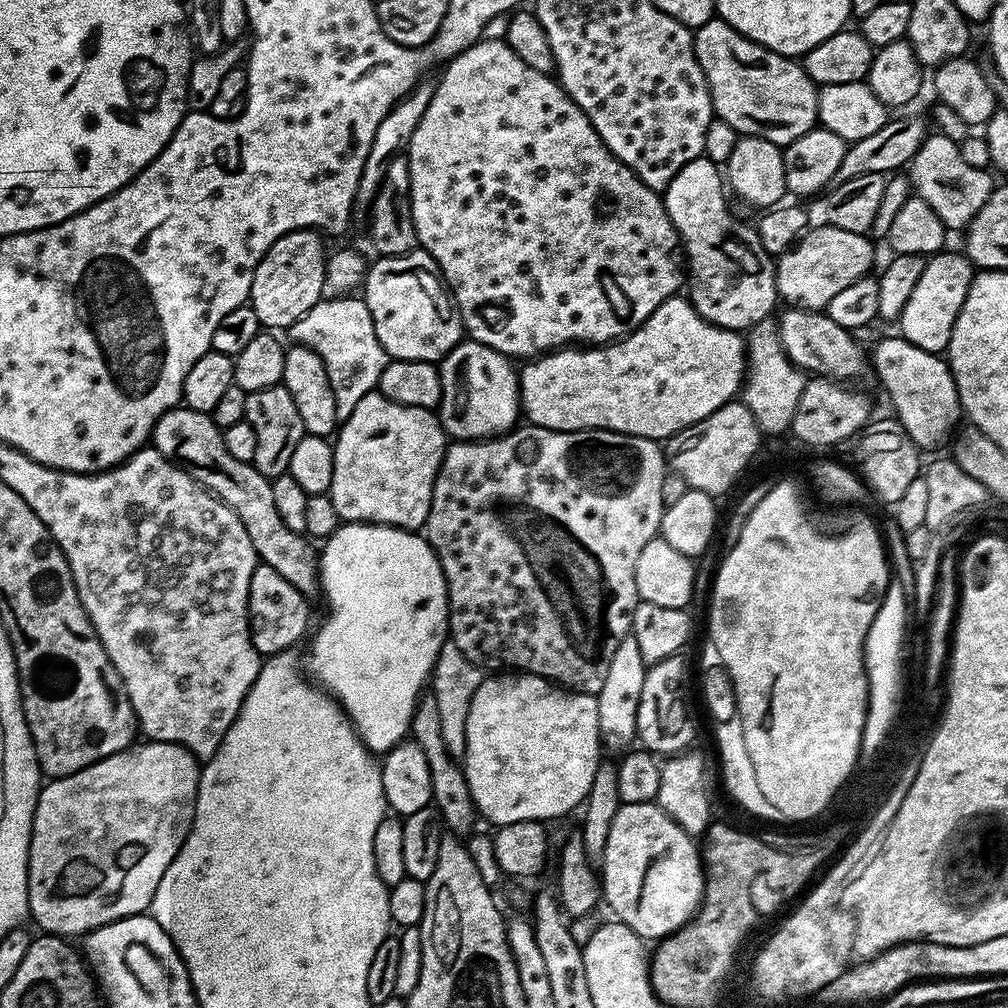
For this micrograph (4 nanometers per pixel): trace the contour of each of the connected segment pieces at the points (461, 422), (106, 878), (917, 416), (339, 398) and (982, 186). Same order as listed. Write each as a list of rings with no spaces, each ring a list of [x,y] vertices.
[[[471,338],[461,339],[442,359],[438,361],[442,394],[438,405],[440,425],[453,441],[487,440],[493,436],[502,436],[517,427],[521,419],[520,377],[517,369],[512,369],[513,361],[498,350],[486,346]]]
[[[148,740],[143,742],[144,744],[140,743],[133,743],[123,748],[118,754],[110,754],[69,776],[49,779],[41,787],[40,797],[34,810],[30,854],[28,855],[28,910],[31,919],[33,921],[36,919],[37,926],[45,933],[61,938],[73,938],[72,936],[80,938],[103,924],[109,924],[127,916],[147,913],[152,907],[154,890],[158,890],[158,882],[162,882],[162,874],[166,874],[166,866],[174,862],[182,842],[188,837],[196,809],[201,765],[196,757],[180,744],[167,744],[161,740]]]
[[[893,334],[878,341],[872,352],[870,350],[870,368],[878,375],[890,398],[899,427],[915,446],[922,450],[936,448],[957,429],[963,408],[953,374],[941,355],[922,350],[904,337]]]
[[[352,294],[321,298],[286,329],[286,336],[292,339],[293,345],[314,350],[322,358],[334,390],[336,418],[340,422],[350,418],[354,406],[366,394],[377,391],[382,370],[386,370],[390,359],[382,342],[378,342],[378,334],[374,334],[374,318],[370,318],[366,302]]]
[[[939,134],[924,137],[924,144],[906,165],[906,175],[913,193],[925,200],[930,210],[934,210],[938,218],[942,218],[944,227],[948,230],[967,229],[974,214],[978,214],[978,210],[982,210],[982,206],[990,198],[994,187],[991,171],[970,166],[970,162],[962,159],[959,143]]]

